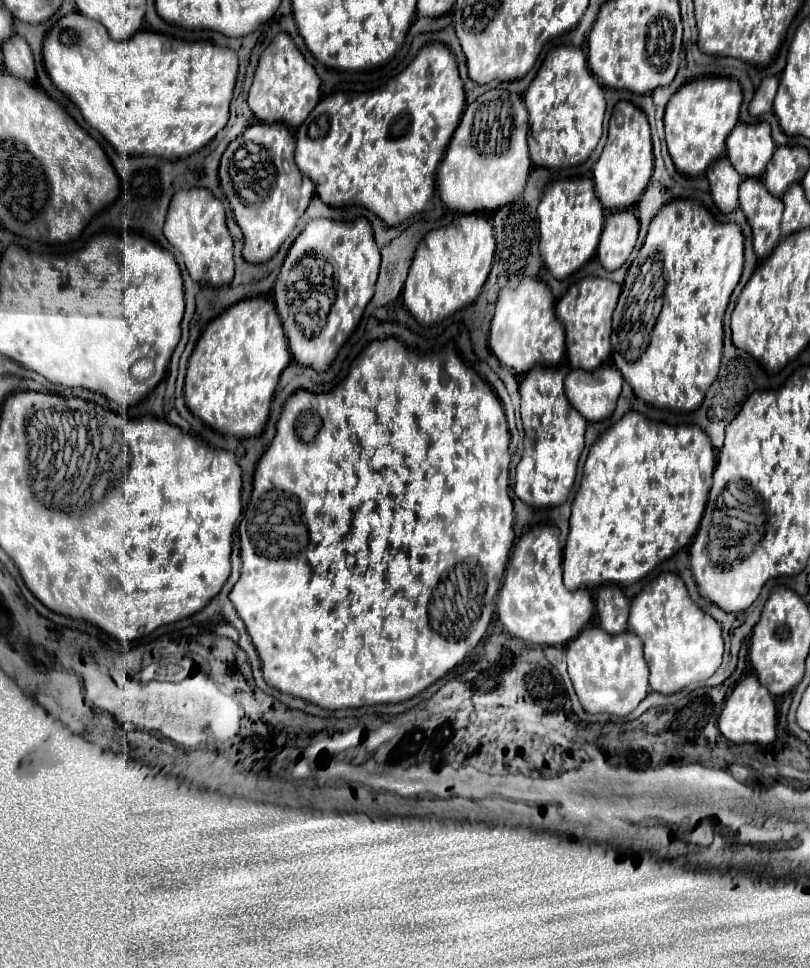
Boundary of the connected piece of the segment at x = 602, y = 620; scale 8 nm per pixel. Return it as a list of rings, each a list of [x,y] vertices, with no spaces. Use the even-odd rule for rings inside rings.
[[[603,585],[597,591],[597,615],[599,627],[609,635],[627,631],[629,599],[623,595],[619,585]]]

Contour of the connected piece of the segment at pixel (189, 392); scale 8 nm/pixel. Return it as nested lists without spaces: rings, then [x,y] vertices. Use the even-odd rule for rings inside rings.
[[[265,297],[239,301],[217,317],[201,335],[189,357],[185,403],[211,429],[243,437],[263,433],[279,375],[291,363],[287,337],[275,305]]]

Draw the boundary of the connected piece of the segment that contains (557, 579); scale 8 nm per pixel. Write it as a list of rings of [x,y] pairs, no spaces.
[[[535,525],[515,545],[505,581],[497,599],[497,615],[505,629],[533,645],[567,645],[575,639],[593,615],[593,601],[585,589],[569,591],[563,585],[561,541],[555,525]]]

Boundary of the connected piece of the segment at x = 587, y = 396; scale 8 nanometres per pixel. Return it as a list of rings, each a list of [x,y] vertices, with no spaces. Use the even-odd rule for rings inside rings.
[[[603,365],[595,371],[571,369],[565,377],[569,403],[587,419],[587,423],[605,421],[613,415],[621,385],[623,377],[613,365]]]

